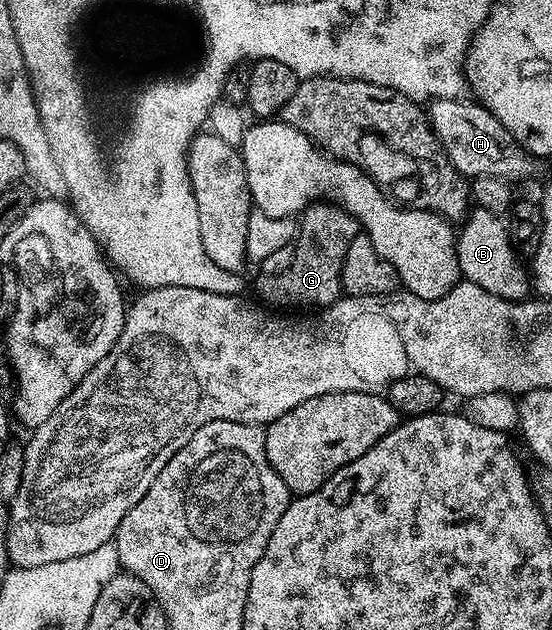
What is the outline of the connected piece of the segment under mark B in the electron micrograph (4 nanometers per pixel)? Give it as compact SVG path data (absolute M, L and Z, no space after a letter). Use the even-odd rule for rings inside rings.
M475 206L458 231L455 256L459 261L460 275L466 281L485 288L485 292L493 292L493 296L501 296L507 302L518 302L528 297L528 267L517 253L515 245L511 243L508 223L500 215Z

